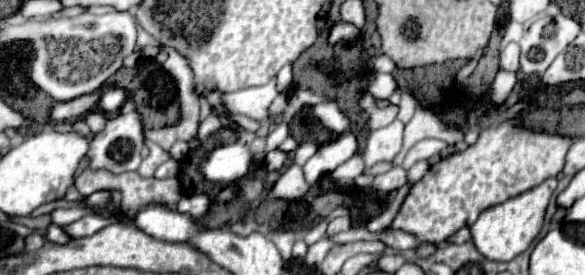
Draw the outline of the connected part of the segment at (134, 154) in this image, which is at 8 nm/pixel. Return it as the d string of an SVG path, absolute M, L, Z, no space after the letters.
M137 112L129 114L117 114L107 120L105 128L101 132L89 132L83 134L89 140L89 168L91 170L109 170L113 174L123 174L123 172L135 172L141 164L141 148L143 148L143 124L137 116Z

